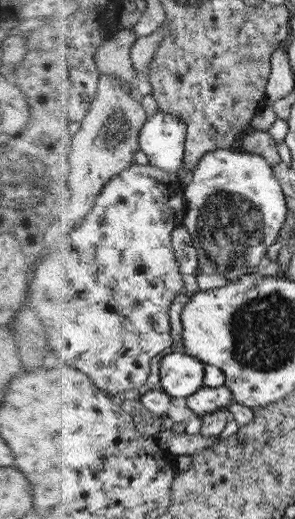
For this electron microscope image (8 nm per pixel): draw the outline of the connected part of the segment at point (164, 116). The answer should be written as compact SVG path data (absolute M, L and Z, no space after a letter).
M159 110L142 130L142 150L151 164L169 174L176 174L186 162L188 132L189 123L181 115Z

